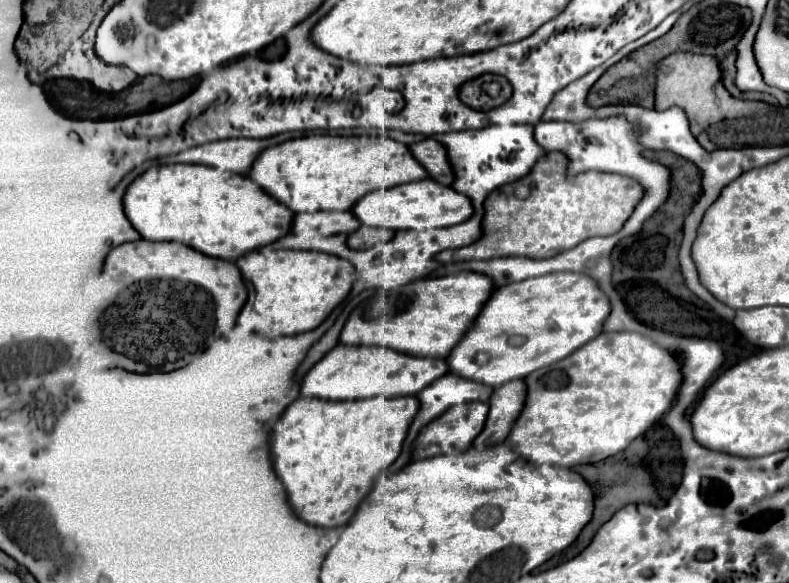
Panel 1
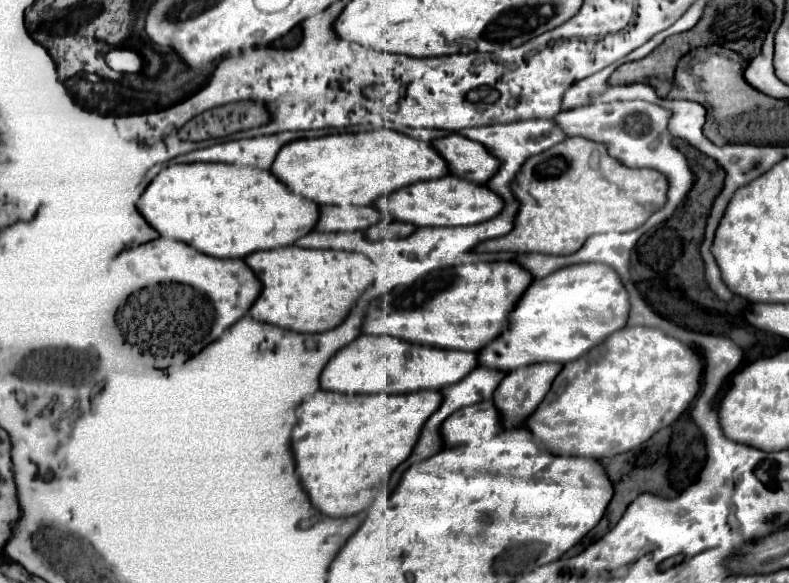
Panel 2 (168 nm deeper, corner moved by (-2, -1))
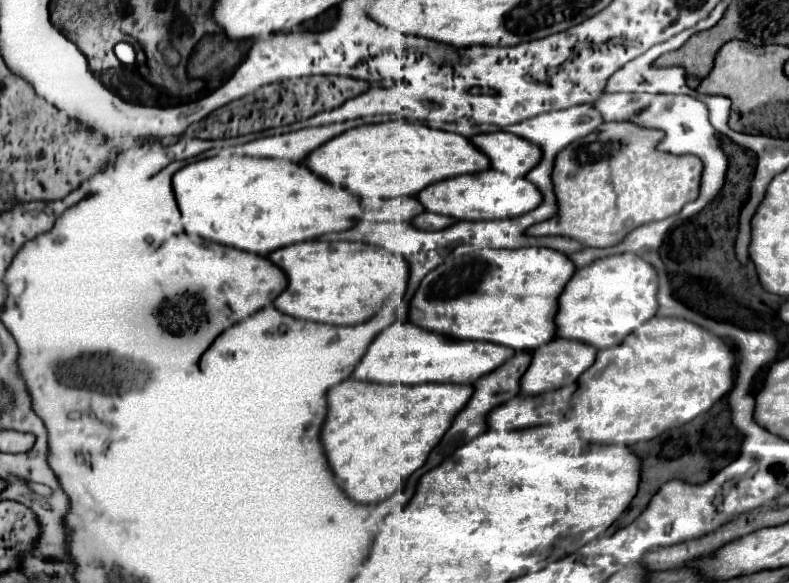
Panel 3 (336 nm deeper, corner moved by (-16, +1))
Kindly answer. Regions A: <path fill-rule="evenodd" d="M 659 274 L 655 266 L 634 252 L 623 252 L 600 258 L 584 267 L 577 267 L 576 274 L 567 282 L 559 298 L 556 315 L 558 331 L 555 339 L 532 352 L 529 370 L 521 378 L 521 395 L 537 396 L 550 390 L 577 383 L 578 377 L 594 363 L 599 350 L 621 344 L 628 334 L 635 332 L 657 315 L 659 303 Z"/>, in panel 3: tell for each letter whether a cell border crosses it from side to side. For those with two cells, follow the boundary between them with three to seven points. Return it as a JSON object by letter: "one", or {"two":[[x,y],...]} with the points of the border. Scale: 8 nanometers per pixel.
{"A":{"two":[[555,338],[566,337],[568,339],[584,341],[598,350]]}}

